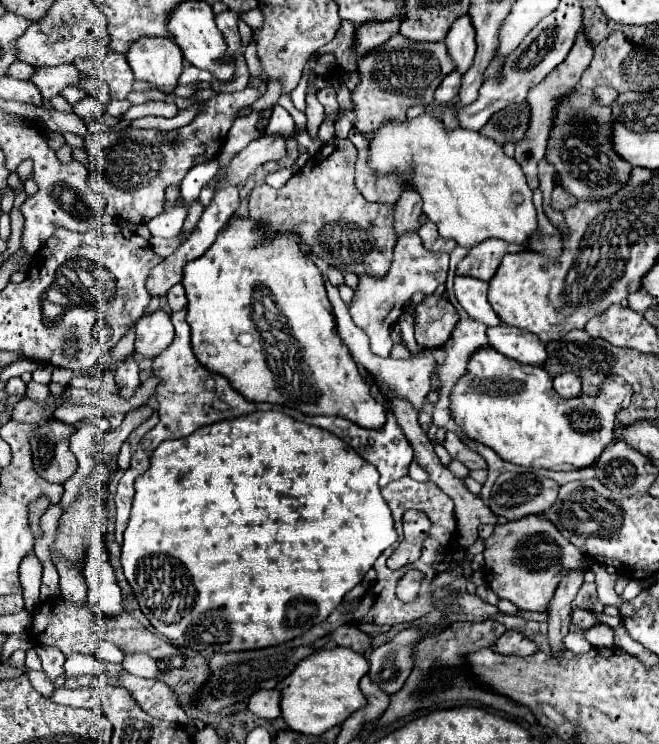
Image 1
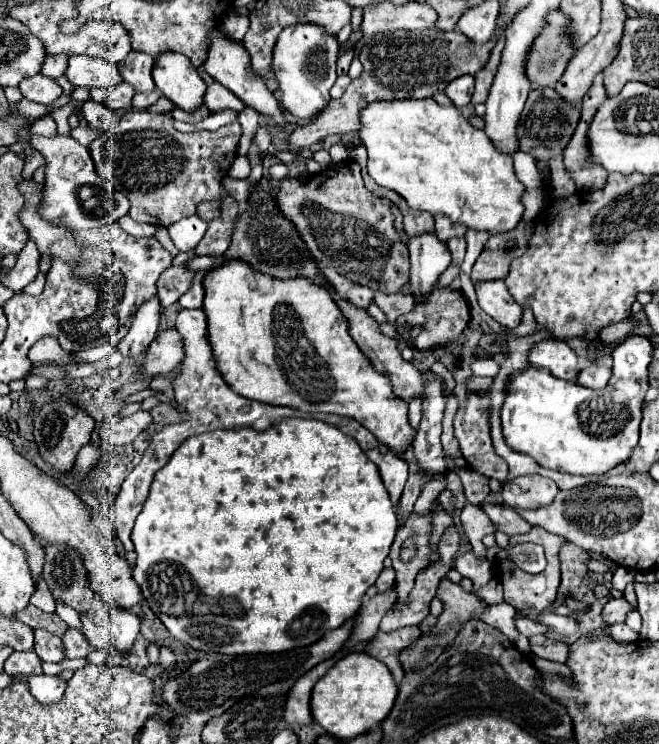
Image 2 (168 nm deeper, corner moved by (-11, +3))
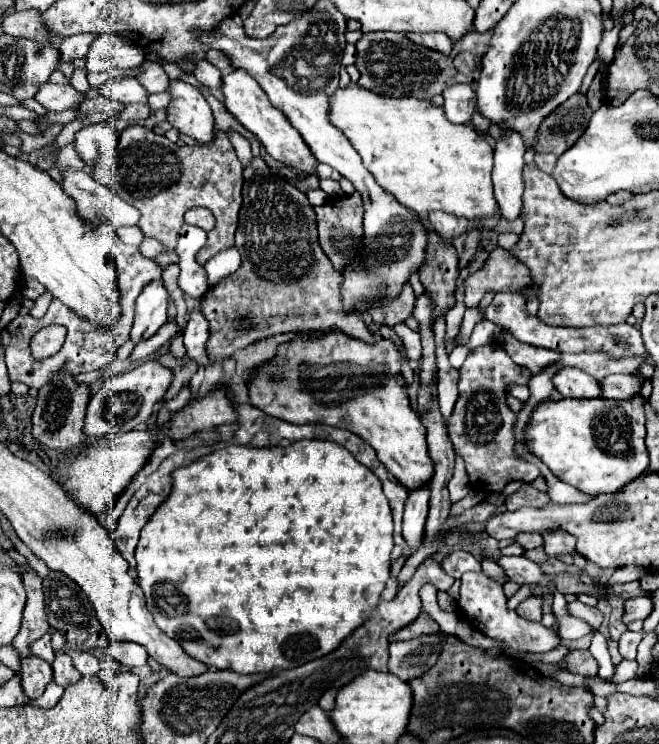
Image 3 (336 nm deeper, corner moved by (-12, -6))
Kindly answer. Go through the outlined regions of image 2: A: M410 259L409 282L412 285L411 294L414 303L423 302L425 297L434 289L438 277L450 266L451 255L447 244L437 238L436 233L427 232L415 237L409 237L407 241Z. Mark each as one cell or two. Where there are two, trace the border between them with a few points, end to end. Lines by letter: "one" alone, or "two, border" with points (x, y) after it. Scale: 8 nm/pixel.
A: one

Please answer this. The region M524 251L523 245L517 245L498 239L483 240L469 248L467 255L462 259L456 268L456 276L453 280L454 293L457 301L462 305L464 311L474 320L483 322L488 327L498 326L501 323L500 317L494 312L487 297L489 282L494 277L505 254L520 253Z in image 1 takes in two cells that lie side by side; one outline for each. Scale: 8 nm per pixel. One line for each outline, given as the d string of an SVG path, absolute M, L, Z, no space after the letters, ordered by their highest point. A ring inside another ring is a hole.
M498 239L483 240L469 248L467 255L457 264L456 275L487 283L496 274L505 254L523 251L523 245Z
M457 275L453 282L457 301L469 317L483 322L488 327L498 326L501 323L487 297L489 284L477 278Z

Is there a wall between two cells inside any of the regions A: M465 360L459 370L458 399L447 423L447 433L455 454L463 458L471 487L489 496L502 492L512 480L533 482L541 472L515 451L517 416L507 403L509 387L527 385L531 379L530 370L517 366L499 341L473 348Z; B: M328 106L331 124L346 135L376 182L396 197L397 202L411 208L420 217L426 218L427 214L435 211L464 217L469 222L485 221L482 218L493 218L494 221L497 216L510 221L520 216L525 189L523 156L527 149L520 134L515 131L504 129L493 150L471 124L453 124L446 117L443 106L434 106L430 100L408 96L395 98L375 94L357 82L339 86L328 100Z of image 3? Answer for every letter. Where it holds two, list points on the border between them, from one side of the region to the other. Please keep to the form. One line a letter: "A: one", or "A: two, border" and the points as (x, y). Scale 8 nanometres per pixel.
A: one
B: two, border (493, 150), (490, 179), (498, 215)

